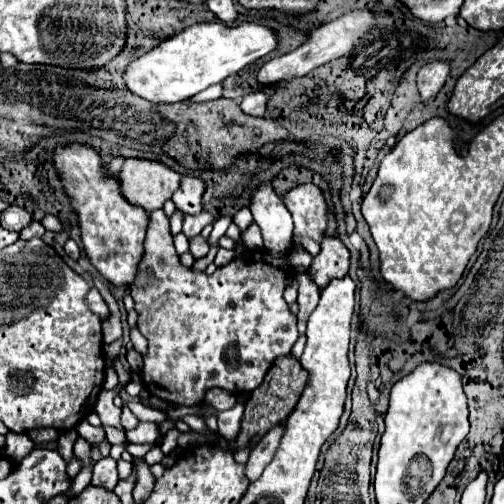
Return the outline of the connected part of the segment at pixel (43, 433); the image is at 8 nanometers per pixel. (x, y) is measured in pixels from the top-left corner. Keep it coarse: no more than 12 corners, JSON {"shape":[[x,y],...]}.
{"shape":[[54,428],[30,430],[28,436],[36,444],[56,440]]}

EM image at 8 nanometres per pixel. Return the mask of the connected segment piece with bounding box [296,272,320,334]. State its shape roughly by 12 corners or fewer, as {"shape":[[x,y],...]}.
{"shape":[[298,272],[298,332],[318,304],[320,290],[308,272]]}

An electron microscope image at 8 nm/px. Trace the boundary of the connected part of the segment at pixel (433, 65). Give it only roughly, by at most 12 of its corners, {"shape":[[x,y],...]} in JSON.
{"shape":[[446,62],[418,72],[420,98],[434,98],[448,78]]}

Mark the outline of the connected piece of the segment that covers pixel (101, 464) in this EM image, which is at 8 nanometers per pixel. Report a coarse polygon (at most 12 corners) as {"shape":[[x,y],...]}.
{"shape":[[100,458],[92,468],[92,484],[114,490],[116,460]]}

